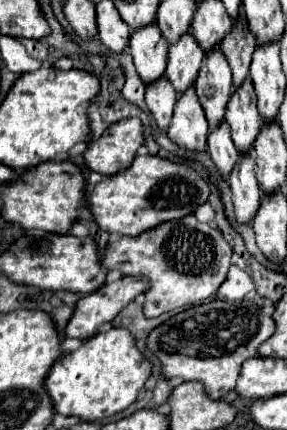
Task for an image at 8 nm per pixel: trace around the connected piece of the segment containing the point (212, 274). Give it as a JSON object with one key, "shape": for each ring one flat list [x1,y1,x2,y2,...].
{"shape":[[189,215,181,221,163,223,139,237,119,237,119,241,111,241,101,265,105,269,117,269,127,275,143,275,151,279,143,311,145,317,159,317,167,311,209,299,225,281,231,267,231,255,233,247,217,227,199,223]]}

